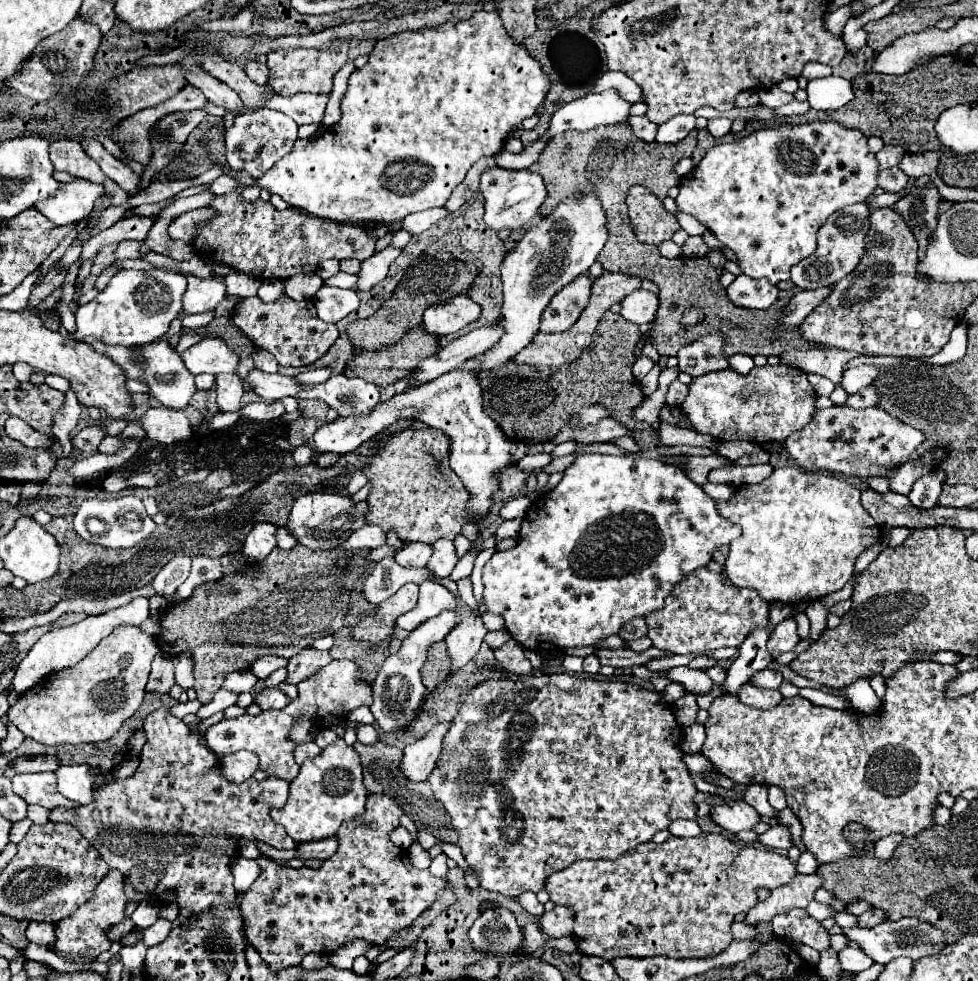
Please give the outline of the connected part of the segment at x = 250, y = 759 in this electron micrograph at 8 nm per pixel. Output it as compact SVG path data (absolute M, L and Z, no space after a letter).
M236 752L222 758L222 774L230 782L242 782L254 776L258 770L258 756L252 752Z

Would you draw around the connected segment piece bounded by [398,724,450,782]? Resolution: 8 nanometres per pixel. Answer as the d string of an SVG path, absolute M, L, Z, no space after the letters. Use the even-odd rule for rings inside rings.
M438 724L428 736L404 748L404 756L398 764L398 770L404 778L412 782L422 782L430 776L430 770L434 768L434 762L438 760L440 744L442 744L442 738L448 726L450 724Z

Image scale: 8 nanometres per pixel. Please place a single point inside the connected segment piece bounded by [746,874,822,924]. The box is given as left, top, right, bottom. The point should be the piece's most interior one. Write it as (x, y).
(798, 892)

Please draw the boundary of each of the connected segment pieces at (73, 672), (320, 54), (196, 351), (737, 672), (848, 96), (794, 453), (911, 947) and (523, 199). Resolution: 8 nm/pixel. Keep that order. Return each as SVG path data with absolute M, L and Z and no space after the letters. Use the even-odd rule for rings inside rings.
M118 626L78 666L54 672L20 694L8 710L8 720L26 738L46 746L108 740L142 704L150 664L158 652L156 640L138 626Z
M336 40L326 50L314 50L314 48L284 48L268 52L266 66L270 70L268 86L282 96L292 96L298 92L310 92L310 94L328 94L332 90L332 78L334 74L354 58L362 54L370 54L376 40Z
M206 338L194 346L190 346L186 352L180 354L184 366L190 374L226 374L238 370L238 354L234 354L222 338Z
M770 626L756 628L744 640L744 644L738 648L738 658L728 668L728 676L726 676L726 682L724 682L724 688L728 692L736 694L738 686L746 684L748 678L752 678L756 672L764 670L772 662L772 656L766 648L768 636L770 636Z
M834 74L810 80L806 92L810 108L814 110L838 110L854 100L852 84Z
M832 406L826 410L816 410L812 420L802 430L788 436L786 448L794 462L806 470L888 478L922 442L924 438L920 430L898 422L880 408L854 410L848 406Z
M900 918L898 922L882 922L874 928L844 928L842 934L848 940L858 942L860 948L866 952L866 956L870 956L878 964L886 964L886 962L900 958L900 956L918 960L918 958L936 954L938 950L942 950L942 946L946 946L944 934L918 918Z
M498 166L482 172L480 192L482 192L484 204L486 204L484 222L492 230L526 228L530 224L530 220L536 216L542 202L546 200L546 186L544 186L542 178L536 172L530 172L530 170L504 170L504 168L498 168Z

